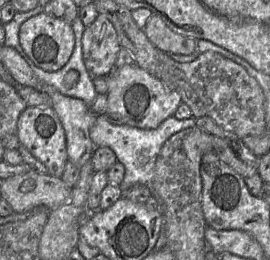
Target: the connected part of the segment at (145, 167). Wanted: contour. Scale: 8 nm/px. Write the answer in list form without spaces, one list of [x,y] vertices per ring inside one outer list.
[[[99,115],[90,129],[90,137],[95,147],[112,149],[116,154],[117,161],[124,165],[125,175],[119,185],[122,192],[127,191],[135,184],[143,184],[149,187],[152,194],[152,179],[156,159],[163,145],[175,133],[194,126],[196,126],[196,118],[193,116],[183,120],[171,116],[155,129],[141,129],[129,125],[115,125],[105,115]]]

